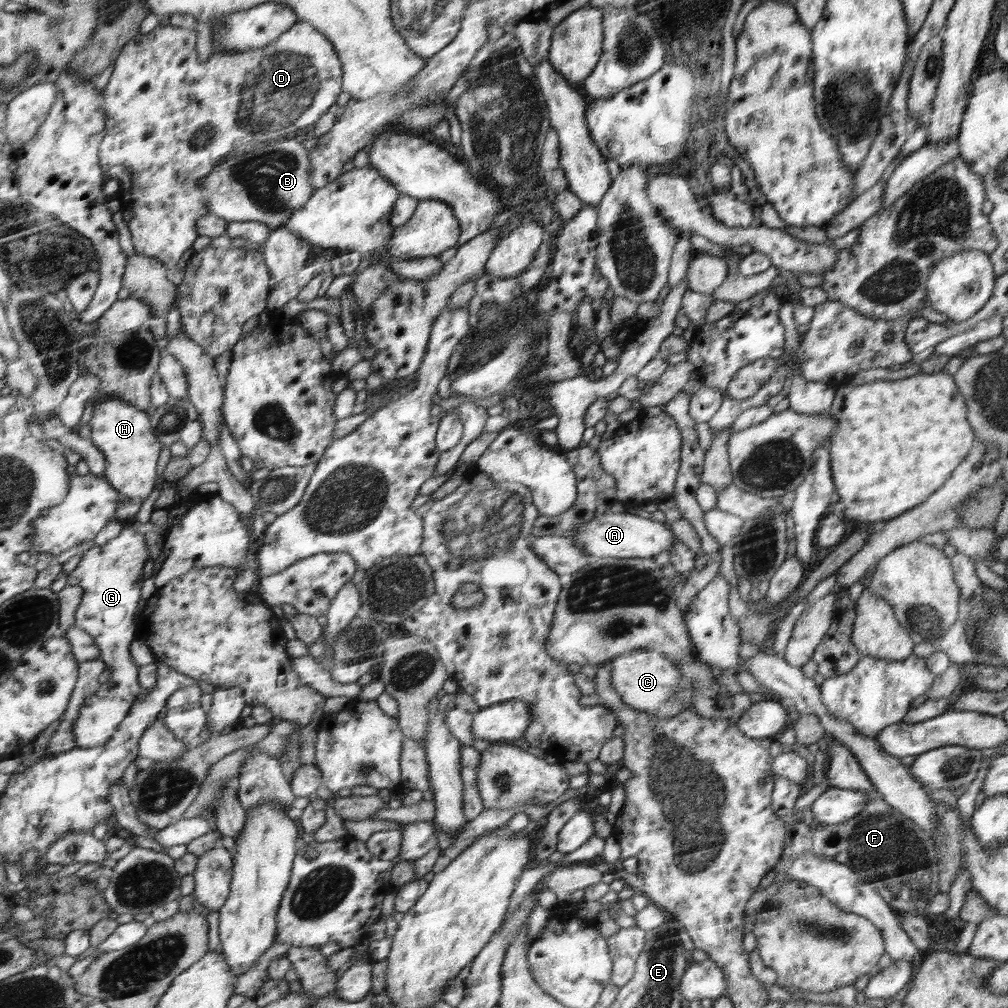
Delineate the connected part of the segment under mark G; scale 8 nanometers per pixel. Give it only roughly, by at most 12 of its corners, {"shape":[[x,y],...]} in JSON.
{"shape":[[134,522],[67,585],[114,676],[82,706],[78,747],[108,743],[144,689],[130,646],[152,552]]}

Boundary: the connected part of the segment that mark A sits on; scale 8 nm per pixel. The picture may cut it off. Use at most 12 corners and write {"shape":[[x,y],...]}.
{"shape":[[629,511],[580,525],[589,556],[655,558],[678,540],[669,524]]}

